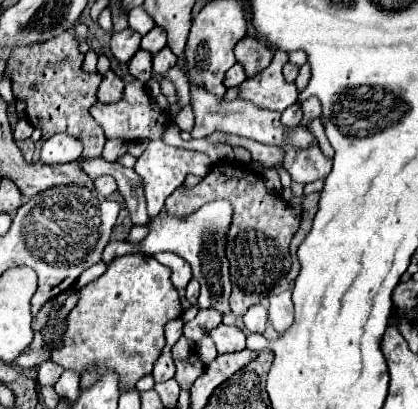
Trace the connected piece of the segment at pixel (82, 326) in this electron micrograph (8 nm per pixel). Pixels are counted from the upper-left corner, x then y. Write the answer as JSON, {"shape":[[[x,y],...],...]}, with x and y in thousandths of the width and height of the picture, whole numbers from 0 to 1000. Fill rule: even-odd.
{"shape":[[[337,619],[266,638],[251,672],[189,711],[170,711],[189,716],[189,741],[165,765],[151,848],[127,858],[122,883],[146,888],[151,902],[194,907],[194,946],[218,946],[242,912],[270,902],[285,917],[289,956],[318,951],[328,927],[361,912],[371,878],[385,868],[395,790],[433,770],[428,721],[404,667],[371,628]]]}

